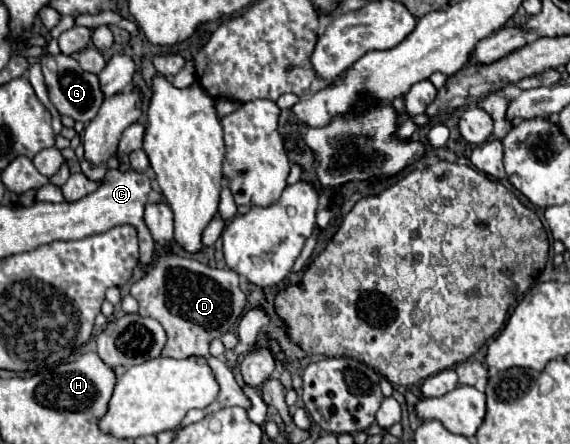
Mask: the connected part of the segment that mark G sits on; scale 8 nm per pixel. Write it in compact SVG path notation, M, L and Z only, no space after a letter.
M45 54L41 58L41 66L43 66L43 76L45 76L49 100L53 102L57 112L71 116L73 120L81 120L85 124L91 122L95 118L95 114L99 112L99 106L103 102L103 92L99 88L97 76L91 72L85 72L73 56L65 56L65 54L57 54L57 56Z

